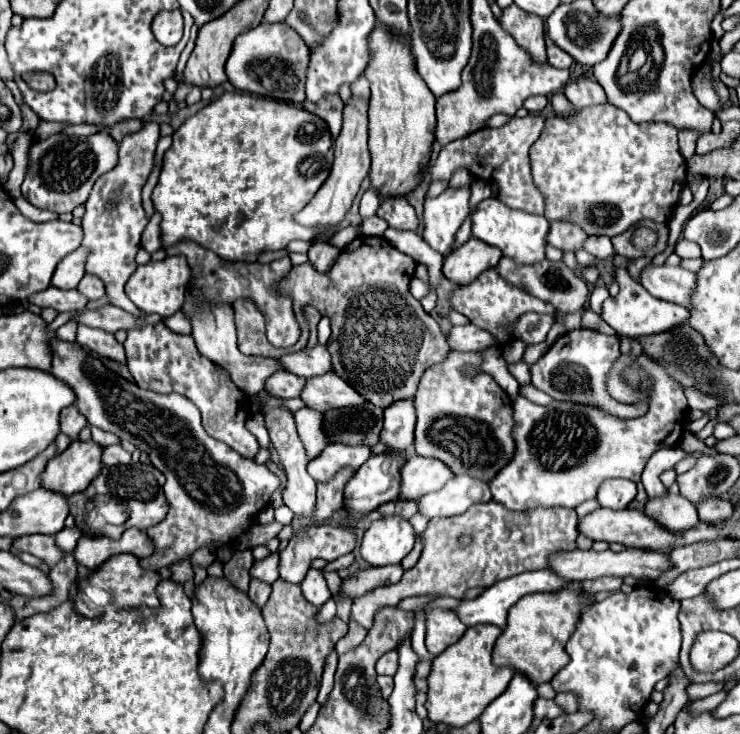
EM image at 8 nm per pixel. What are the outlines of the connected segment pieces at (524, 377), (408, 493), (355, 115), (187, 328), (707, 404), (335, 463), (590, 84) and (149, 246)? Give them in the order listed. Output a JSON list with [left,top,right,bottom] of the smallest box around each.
[[509,362,531,386],[401,456,455,500],[295,96,371,232],[165,310,191,334],[685,388,719,410],[309,444,371,482],[565,78,605,112],[141,212,161,252]]

